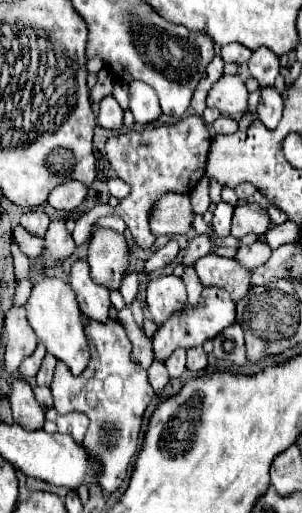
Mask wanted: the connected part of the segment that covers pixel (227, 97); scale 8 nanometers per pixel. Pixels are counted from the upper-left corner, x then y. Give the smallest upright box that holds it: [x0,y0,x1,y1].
[207,76,249,114]

